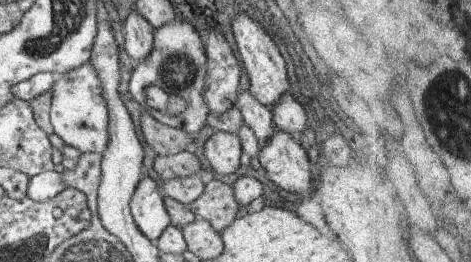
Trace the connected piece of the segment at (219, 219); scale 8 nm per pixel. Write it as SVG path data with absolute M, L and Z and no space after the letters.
M216 179L208 182L204 192L187 207L197 218L207 220L219 234L236 220L239 211L233 188Z

